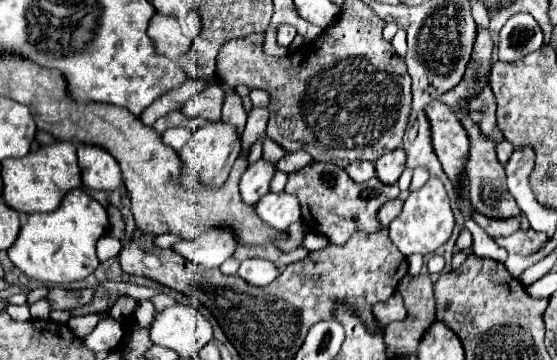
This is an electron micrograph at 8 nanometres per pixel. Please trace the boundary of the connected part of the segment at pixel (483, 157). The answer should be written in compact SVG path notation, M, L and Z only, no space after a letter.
M457 113L457 117L463 121L465 129L469 131L469 139L471 139L471 151L469 151L469 161L465 165L465 171L469 179L469 199L471 199L473 209L491 219L509 219L509 217L521 215L521 209L517 207L513 195L509 195L505 187L505 167L499 163L495 155L495 143L491 143L485 135L481 135L481 131L473 125L469 115Z

